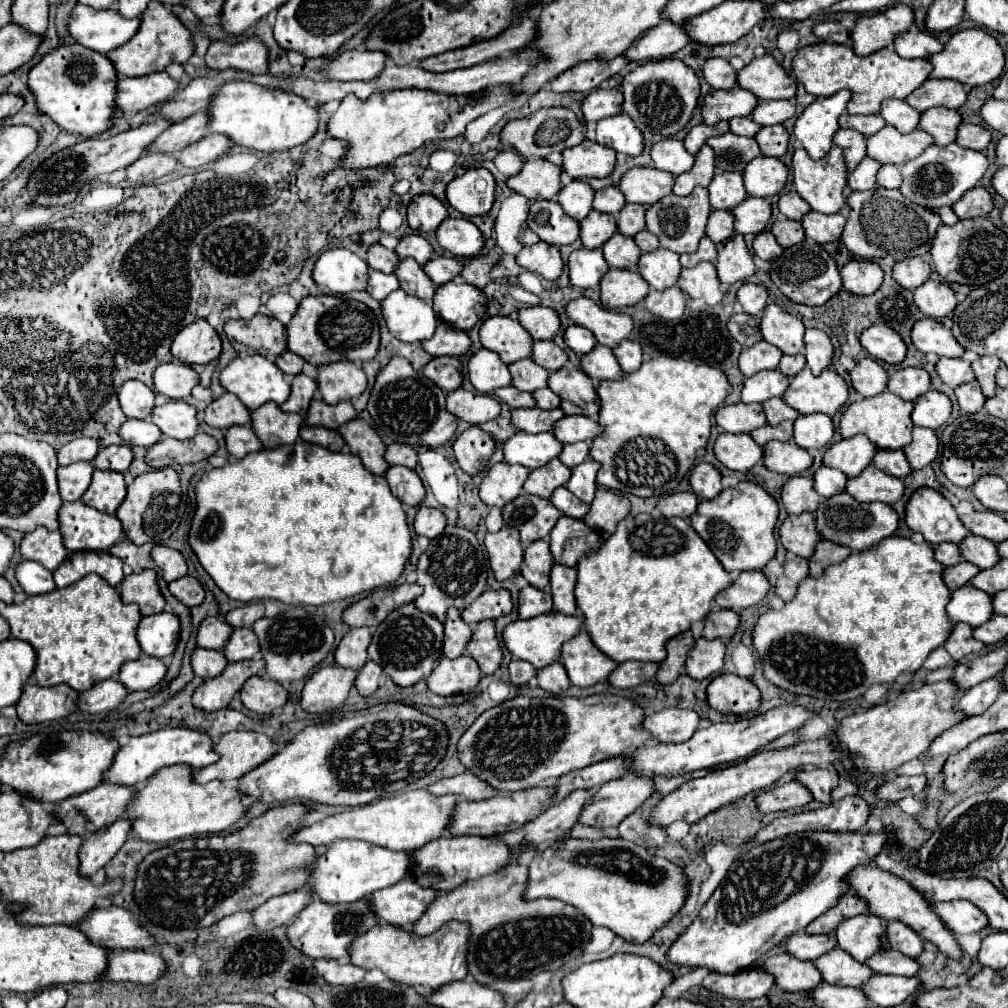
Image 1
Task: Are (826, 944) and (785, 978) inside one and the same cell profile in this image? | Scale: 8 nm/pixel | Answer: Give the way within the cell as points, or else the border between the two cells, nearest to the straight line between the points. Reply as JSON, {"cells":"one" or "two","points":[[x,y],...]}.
{"cells":"two","points":[[788,953],[796,956],[796,958],[799,958],[800,960],[814,961]]}

